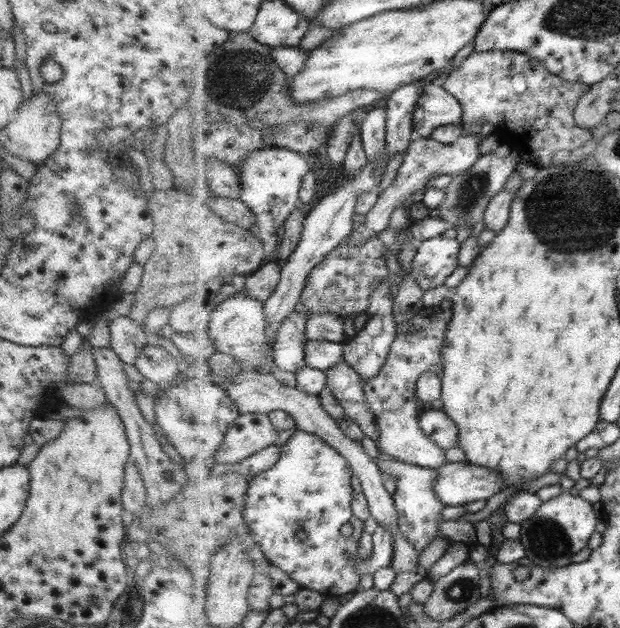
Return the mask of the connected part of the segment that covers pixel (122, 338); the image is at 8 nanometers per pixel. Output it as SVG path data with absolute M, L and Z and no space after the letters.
M116 316L109 322L110 347L123 363L135 365L138 354L148 343L148 331L130 316Z

